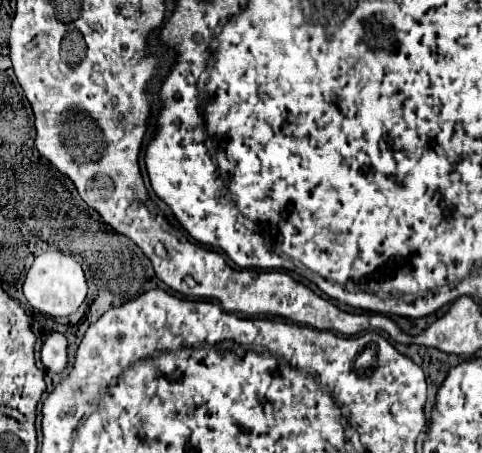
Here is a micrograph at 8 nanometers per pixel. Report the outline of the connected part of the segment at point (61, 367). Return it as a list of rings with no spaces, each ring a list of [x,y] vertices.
[[[61,333],[47,335],[43,347],[41,347],[41,361],[51,373],[63,373],[69,365],[67,355],[67,339]]]

